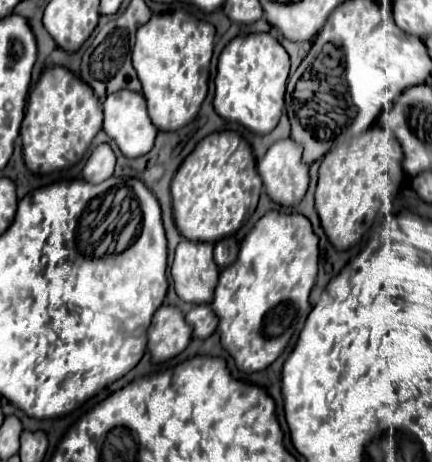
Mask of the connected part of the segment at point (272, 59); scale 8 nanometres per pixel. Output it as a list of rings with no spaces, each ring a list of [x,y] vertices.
[[[250,33],[244,37],[234,37],[218,57],[214,79],[216,113],[226,121],[246,127],[252,133],[270,133],[284,113],[284,89],[288,71],[288,53],[270,33]]]

